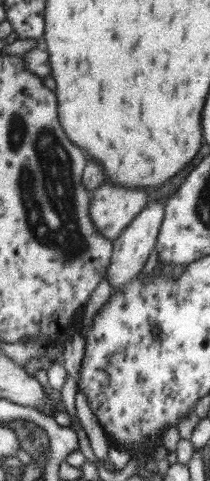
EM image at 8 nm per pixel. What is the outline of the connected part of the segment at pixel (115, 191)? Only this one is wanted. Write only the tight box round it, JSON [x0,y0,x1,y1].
[89,181,146,241]

